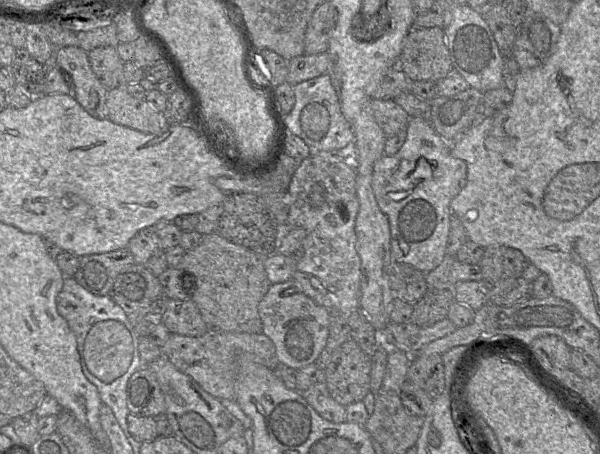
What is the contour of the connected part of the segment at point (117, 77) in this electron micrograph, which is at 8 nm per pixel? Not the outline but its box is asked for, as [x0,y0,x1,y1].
[88,47,125,90]

